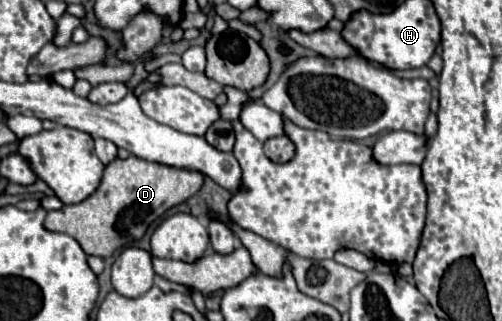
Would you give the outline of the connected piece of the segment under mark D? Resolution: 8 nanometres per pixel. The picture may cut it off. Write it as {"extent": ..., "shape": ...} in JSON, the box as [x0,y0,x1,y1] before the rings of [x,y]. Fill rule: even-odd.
{"extent":[45,157,203,257],"shape":[[[137,157],[115,159],[105,167],[101,185],[97,191],[77,205],[65,205],[59,211],[49,211],[45,217],[45,229],[55,233],[67,233],[87,255],[111,257],[115,251],[135,245],[147,231],[147,227],[159,219],[167,209],[187,201],[203,185],[203,175],[195,171],[183,171]]]}

